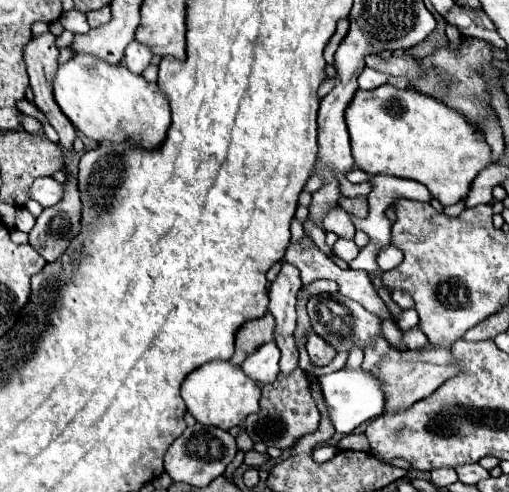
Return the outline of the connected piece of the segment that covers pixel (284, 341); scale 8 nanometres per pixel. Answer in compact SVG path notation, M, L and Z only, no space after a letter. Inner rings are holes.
M284 262L280 274L270 286L270 306L268 312L276 318L276 344L282 348L280 370L292 372L298 366L298 348L294 344L294 326L296 326L296 292L302 288L300 272L294 264Z

